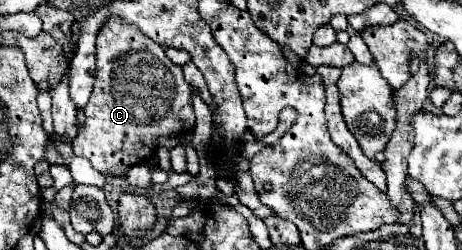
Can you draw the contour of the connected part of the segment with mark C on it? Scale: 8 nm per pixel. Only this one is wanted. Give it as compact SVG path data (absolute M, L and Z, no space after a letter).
M109 17L105 27L97 35L97 75L91 99L83 107L83 111L87 121L83 129L79 129L79 135L73 139L73 151L75 155L89 159L91 165L103 175L109 175L119 167L147 163L159 145L159 137L185 135L195 125L191 89L183 77L181 65L169 61L163 47L159 47L139 29L135 29L135 25L119 17Z

